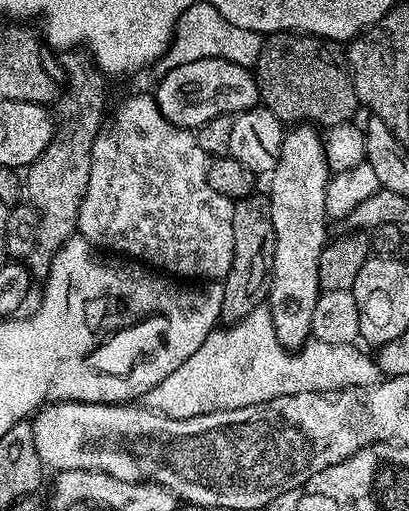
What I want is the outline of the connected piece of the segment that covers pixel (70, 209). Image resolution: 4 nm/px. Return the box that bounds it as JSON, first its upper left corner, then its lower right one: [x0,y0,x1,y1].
[23,47,106,283]

